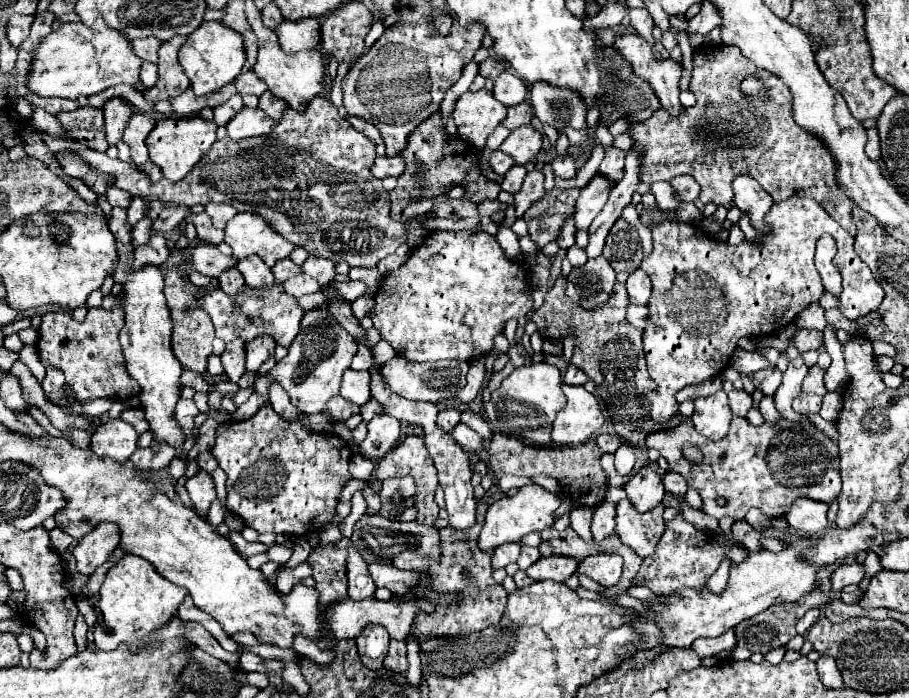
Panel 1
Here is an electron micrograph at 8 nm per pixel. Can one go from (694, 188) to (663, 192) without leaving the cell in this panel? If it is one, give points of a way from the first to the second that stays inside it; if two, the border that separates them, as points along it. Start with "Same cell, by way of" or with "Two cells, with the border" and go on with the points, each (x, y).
Two cells, with the border (670, 182), (670, 185), (672, 185), (672, 187), (674, 188), (676, 194), (679, 196), (679, 199), (683, 202)

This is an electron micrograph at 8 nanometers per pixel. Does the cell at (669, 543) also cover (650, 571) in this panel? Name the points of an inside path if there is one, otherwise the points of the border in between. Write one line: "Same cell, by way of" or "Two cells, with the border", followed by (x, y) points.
Same cell, by way of (662, 558)

